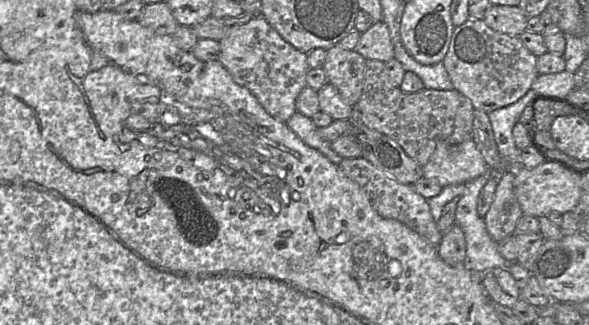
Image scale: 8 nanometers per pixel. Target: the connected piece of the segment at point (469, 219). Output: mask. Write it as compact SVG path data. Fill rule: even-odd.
M490 172L462 184L445 186L438 195L427 199L432 217L437 223L442 215L444 205L447 202L452 201L454 197L458 198L455 211L455 224L462 229L465 236L466 259L464 264L472 271L478 273L483 273L492 268L508 269L508 266L510 265L510 263L506 261L498 251L497 242L491 238L487 231L484 219L479 216L477 212L478 196L489 178Z

